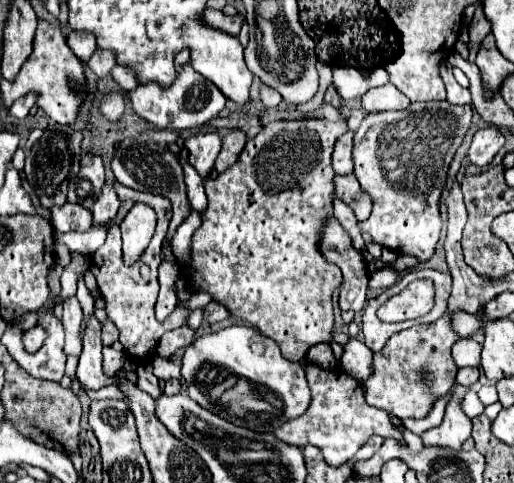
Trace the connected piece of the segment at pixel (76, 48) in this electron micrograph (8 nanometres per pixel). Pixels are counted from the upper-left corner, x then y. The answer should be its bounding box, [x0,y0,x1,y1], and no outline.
[66,30,96,62]

